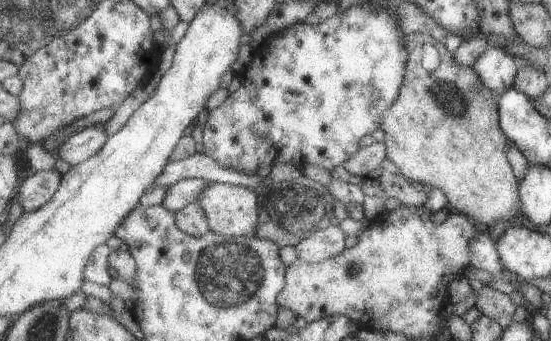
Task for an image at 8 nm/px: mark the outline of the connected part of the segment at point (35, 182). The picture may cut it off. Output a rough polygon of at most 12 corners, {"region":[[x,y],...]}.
{"region":[[57,170],[28,174],[19,192],[24,212],[43,208],[59,192]]}

